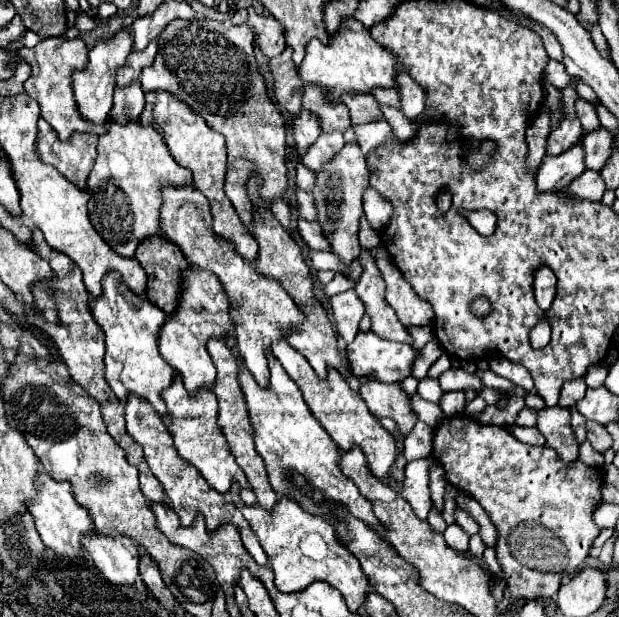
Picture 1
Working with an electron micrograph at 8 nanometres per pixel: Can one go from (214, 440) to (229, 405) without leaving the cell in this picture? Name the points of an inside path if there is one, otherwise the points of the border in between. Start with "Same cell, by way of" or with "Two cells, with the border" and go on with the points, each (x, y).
Two cells, with the border (213, 390), (219, 404), (218, 424), (225, 434), (232, 454), (236, 457), (238, 466), (244, 471), (254, 494), (256, 494), (258, 505)

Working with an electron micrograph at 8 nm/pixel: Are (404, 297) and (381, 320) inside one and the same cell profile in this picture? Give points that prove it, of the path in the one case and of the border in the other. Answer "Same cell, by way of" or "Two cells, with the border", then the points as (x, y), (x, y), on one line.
Two cells, with the border (371, 250), (382, 278), (386, 283), (386, 300), (396, 311), (400, 322), (407, 327)

